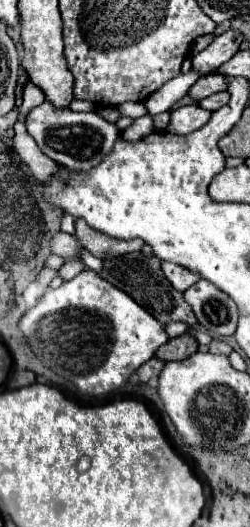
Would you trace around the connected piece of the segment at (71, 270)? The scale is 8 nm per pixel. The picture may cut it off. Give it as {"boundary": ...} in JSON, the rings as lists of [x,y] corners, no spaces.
{"boundary":[[[67,261],[61,269],[59,269],[59,275],[65,279],[65,281],[69,281],[69,279],[73,279],[73,277],[77,277],[83,269],[87,269],[81,261]]]}

